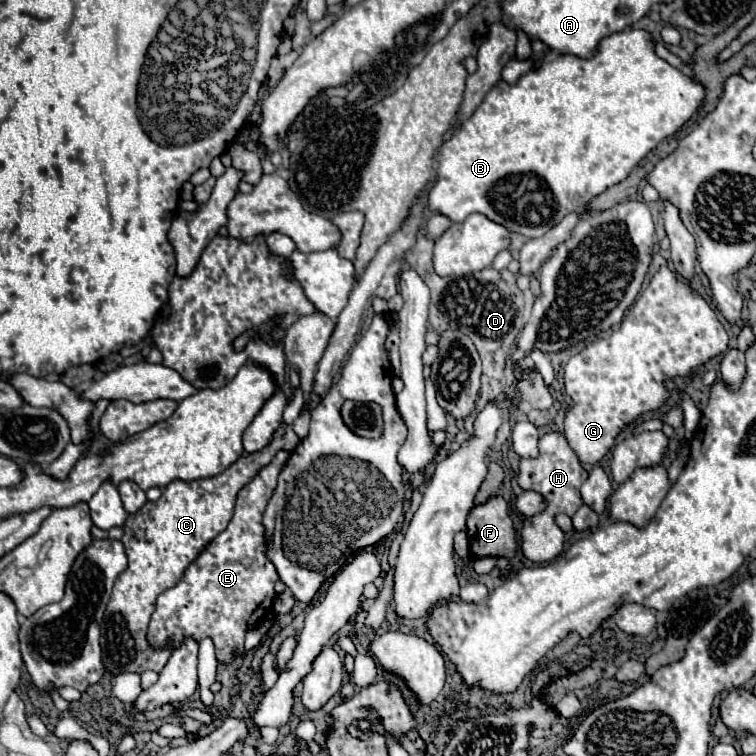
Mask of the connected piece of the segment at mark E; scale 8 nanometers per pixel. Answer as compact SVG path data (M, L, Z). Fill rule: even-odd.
M279 450L277 456L239 490L235 514L229 526L205 546L175 586L157 596L157 606L147 630L147 642L155 650L175 650L185 642L185 638L193 638L197 642L201 638L211 638L215 642L217 660L221 664L229 664L235 656L243 654L247 630L273 614L273 584L279 578L273 564L265 558L261 516L277 486L277 474L285 466L287 458L289 452Z

